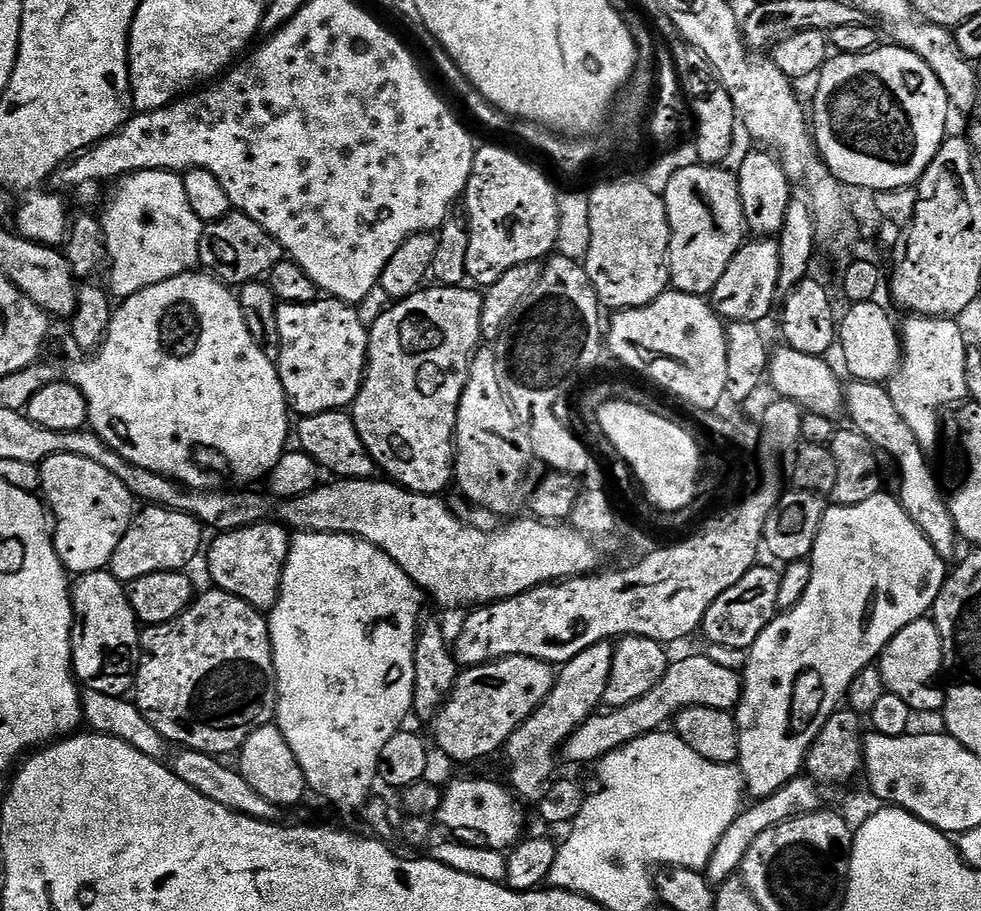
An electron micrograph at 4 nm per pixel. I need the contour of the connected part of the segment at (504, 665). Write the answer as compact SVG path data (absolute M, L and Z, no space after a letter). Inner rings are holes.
M507 656L501 660L491 660L489 664L477 664L475 668L464 668L456 685L452 687L439 712L436 713L432 732L436 735L436 744L452 760L460 764L468 764L471 760L480 760L491 752L496 752L507 745L508 740L534 714L538 705L543 704L544 699L550 694L550 690L556 685L557 673L553 665L545 660L535 660L525 656Z

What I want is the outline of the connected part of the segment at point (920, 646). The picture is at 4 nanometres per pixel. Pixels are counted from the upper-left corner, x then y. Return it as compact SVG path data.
M931 618L915 620L910 622L910 626L898 630L898 634L894 634L894 638L884 647L878 661L885 689L898 694L898 698L902 698L902 702L906 702L906 706L910 706L916 714L939 713L943 709L946 692L941 681L940 684L936 681L941 679L943 666L942 638Z

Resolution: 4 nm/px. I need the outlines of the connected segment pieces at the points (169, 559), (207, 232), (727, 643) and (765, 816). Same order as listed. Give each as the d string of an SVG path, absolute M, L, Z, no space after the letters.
M148 506L143 509L145 512L137 511L132 517L132 525L122 534L122 538L118 542L118 546L114 546L114 554L110 558L110 562L107 566L107 571L111 572L115 580L121 582L127 582L133 580L134 578L146 578L146 574L158 574L159 572L179 572L181 570L187 569L187 564L195 558L196 555L201 555L202 544L200 548L200 532L202 533L202 525L193 518L193 516L188 516L184 512L175 512L169 508L161 508L159 506Z
M235 210L229 212L226 218L204 225L198 254L199 267L205 273L215 276L220 283L229 286L251 284L267 277L268 271L278 266L278 262L286 256L284 247L270 234L266 234L266 230L262 230L254 218Z
M763 566L751 568L746 578L742 578L742 582L730 586L730 590L726 590L726 594L721 594L715 600L714 606L706 610L702 636L720 648L751 648L758 634L762 634L762 630L766 630L766 626L778 615L779 581L780 572L777 569Z
M801 774L795 776L790 782L786 782L786 786L774 790L774 794L756 800L753 808L745 807L740 816L734 818L734 822L730 822L730 830L726 830L726 834L718 838L718 846L714 846L714 854L710 854L710 862L706 869L709 884L719 886L733 879L739 873L746 854L750 854L750 846L754 846L754 842L758 842L758 838L766 834L766 830L792 820L796 816L821 811L819 791L821 792L821 789L815 780Z

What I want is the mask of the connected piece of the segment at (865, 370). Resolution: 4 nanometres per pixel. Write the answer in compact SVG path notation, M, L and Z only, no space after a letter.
M873 302L870 304L853 304L847 310L848 313L843 313L842 319L839 321L838 324L838 352L841 352L844 355L844 364L848 367L849 377L852 380L864 380L868 384L884 384L891 376L893 376L900 367L900 333L898 331L898 324L895 324L894 321L888 317L888 312L884 308L879 308L879 303Z

